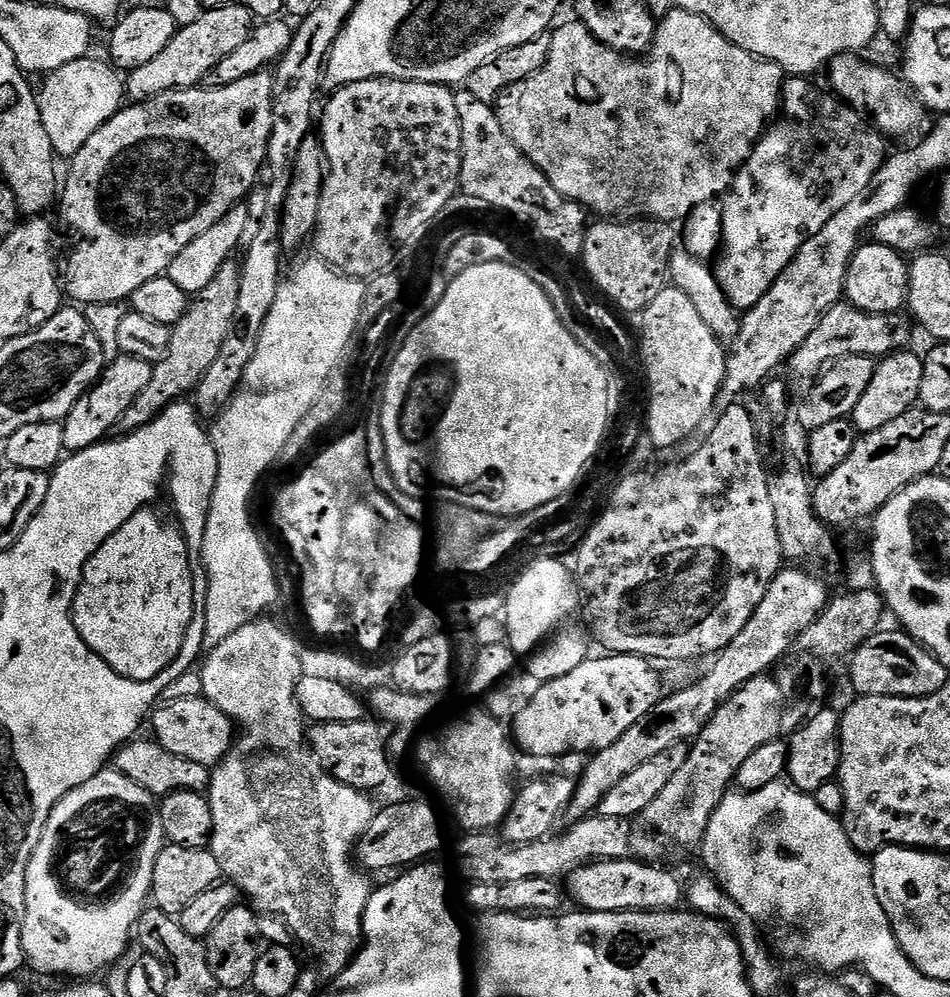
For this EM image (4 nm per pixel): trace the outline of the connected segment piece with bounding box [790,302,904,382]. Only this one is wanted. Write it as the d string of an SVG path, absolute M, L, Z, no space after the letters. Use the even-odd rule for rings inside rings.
M847 302L832 305L818 326L814 326L810 338L806 338L806 342L802 342L802 346L798 346L793 354L790 361L793 374L800 380L812 382L825 368L844 356L883 358L889 355L897 346L903 345L900 343L904 340L903 334L896 332L890 321L888 316L863 312Z

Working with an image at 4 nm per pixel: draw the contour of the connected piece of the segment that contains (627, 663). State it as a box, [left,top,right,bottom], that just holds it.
[510,655,662,756]

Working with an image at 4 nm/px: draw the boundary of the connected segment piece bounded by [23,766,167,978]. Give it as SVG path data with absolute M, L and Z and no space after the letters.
M109 766L94 774L82 786L70 790L50 814L46 830L35 847L30 865L26 870L26 910L24 915L23 948L28 966L40 974L68 974L70 978L90 978L112 965L122 955L133 937L135 926L147 907L153 886L154 864L167 840L165 826L159 816L152 817L144 838L140 840L135 870L126 886L110 903L89 906L77 903L71 896L64 895L60 881L54 871L56 849L62 843L64 827L76 820L91 804L103 805L115 802L121 806L137 804L144 808L153 803L154 797L146 789L128 778L126 774Z

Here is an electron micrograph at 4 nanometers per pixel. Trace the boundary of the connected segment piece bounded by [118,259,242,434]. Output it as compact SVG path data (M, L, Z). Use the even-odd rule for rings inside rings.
M235 259L227 260L218 272L214 282L206 290L191 297L186 314L171 325L170 350L152 369L152 377L146 390L134 398L130 410L122 414L118 425L121 433L135 432L157 420L172 404L183 401L187 394L195 393L206 370L218 362L218 354L226 342L226 333L234 326L234 313L238 307L238 293L241 291L240 264Z

